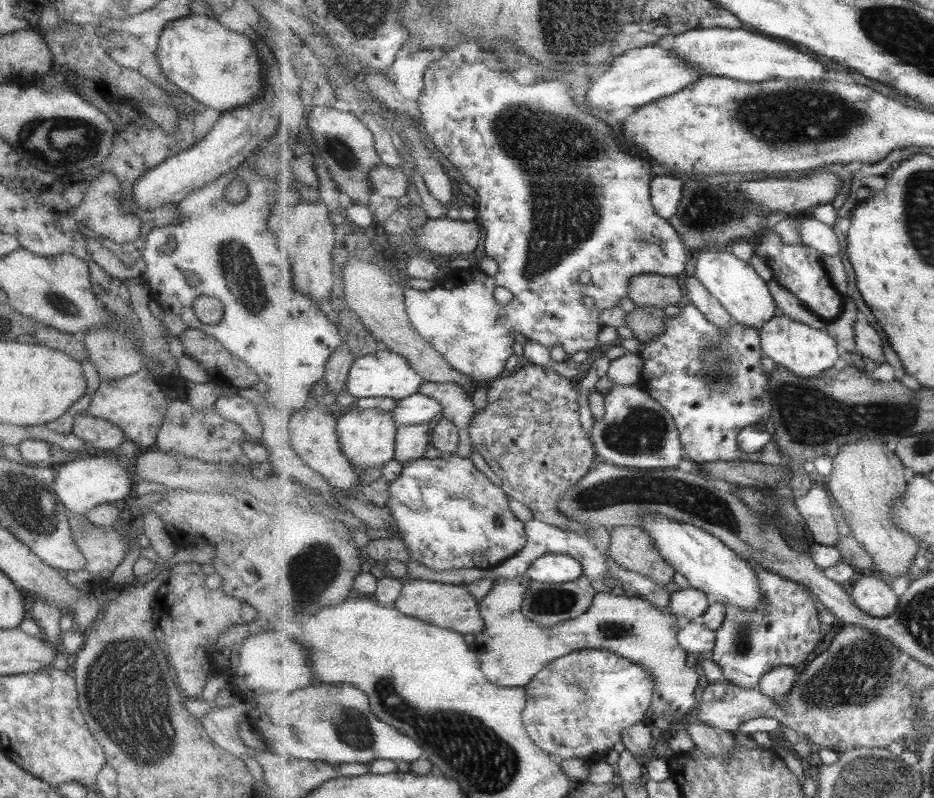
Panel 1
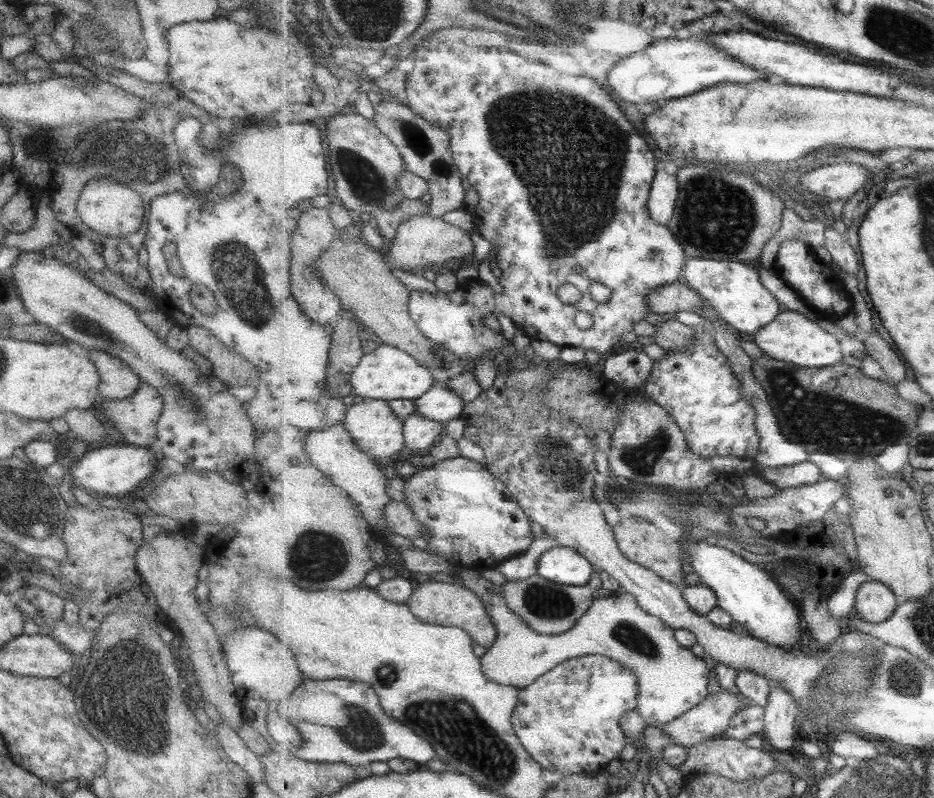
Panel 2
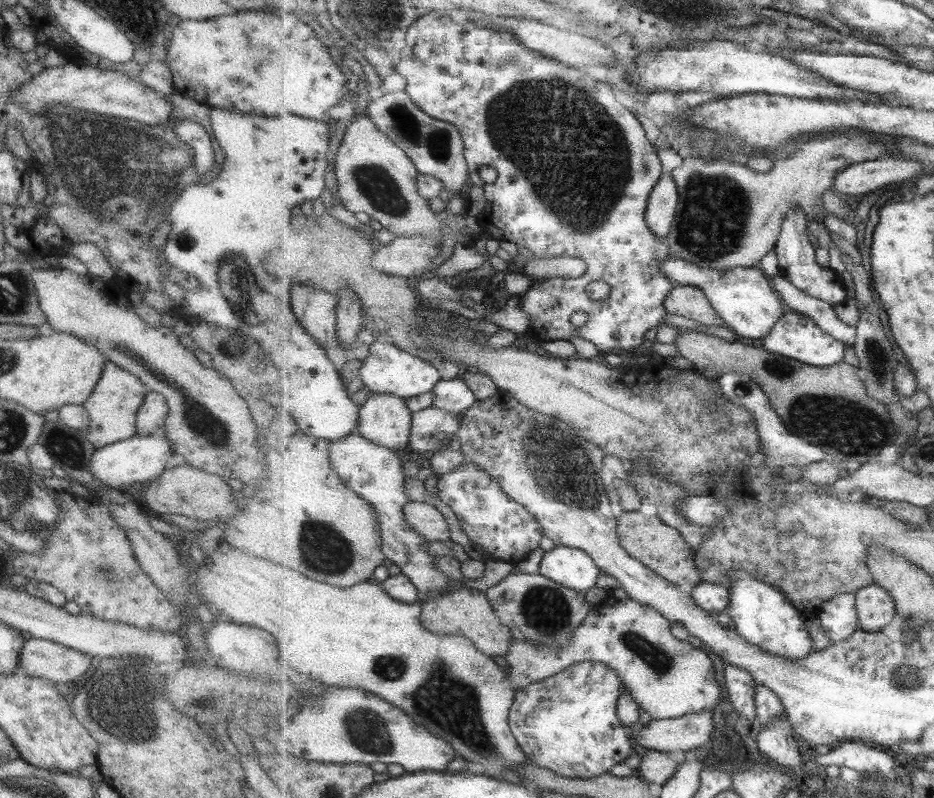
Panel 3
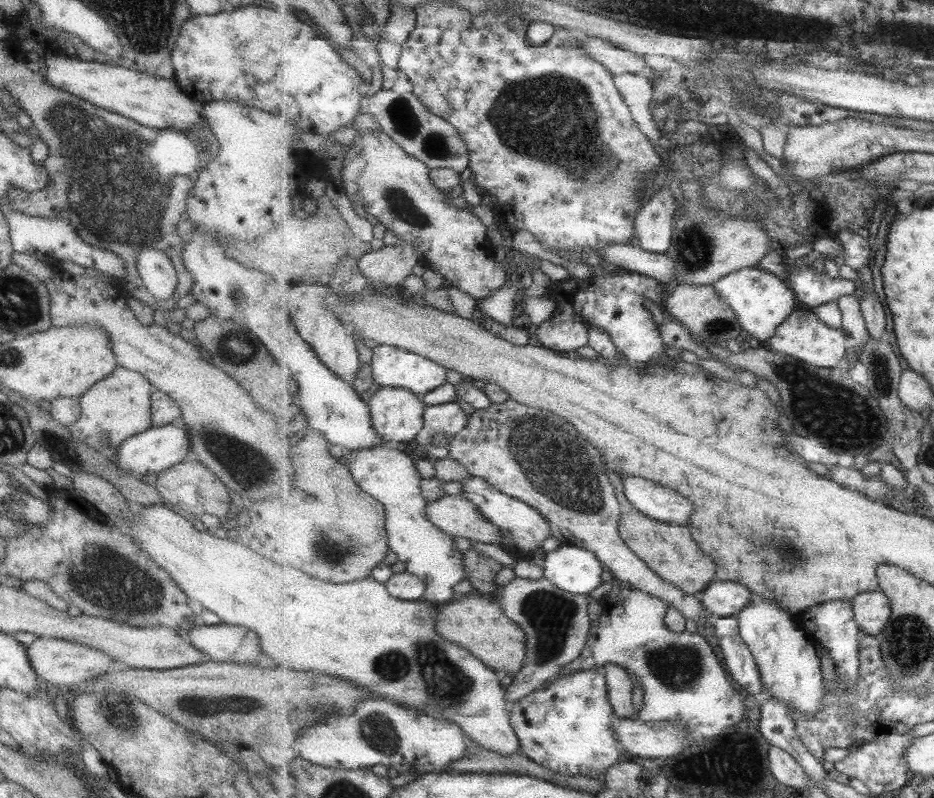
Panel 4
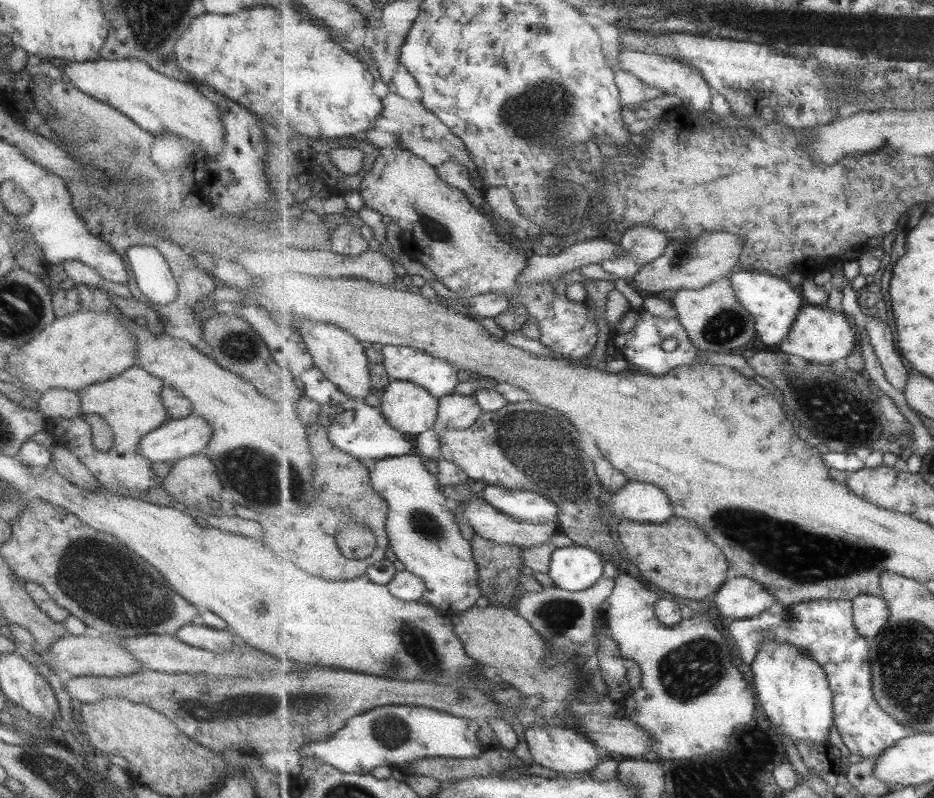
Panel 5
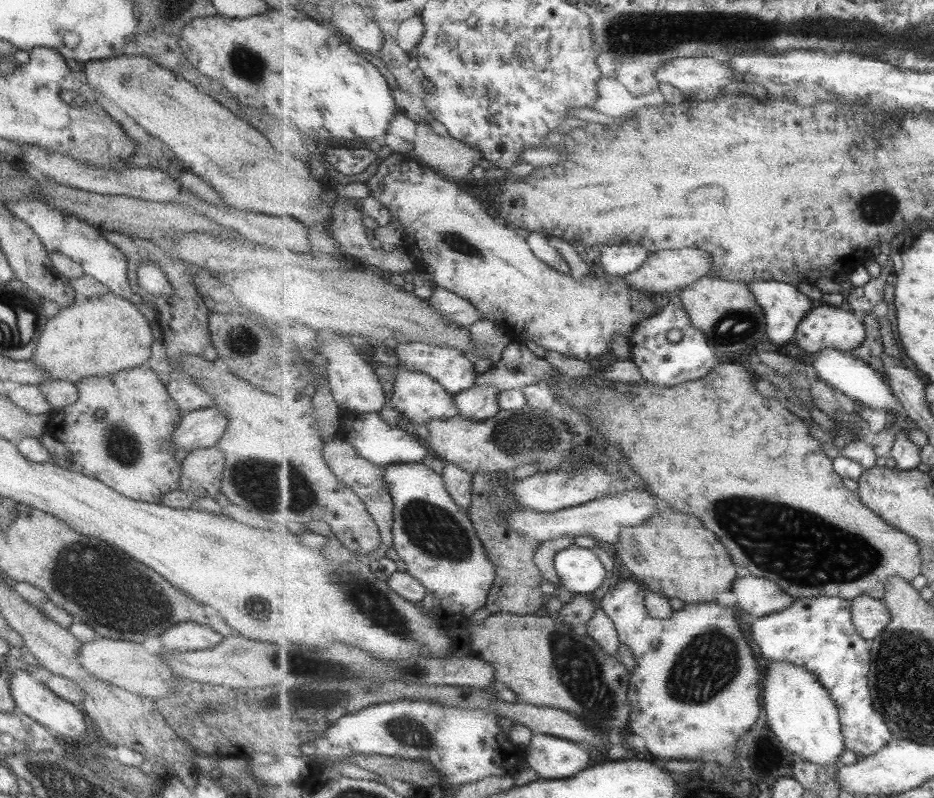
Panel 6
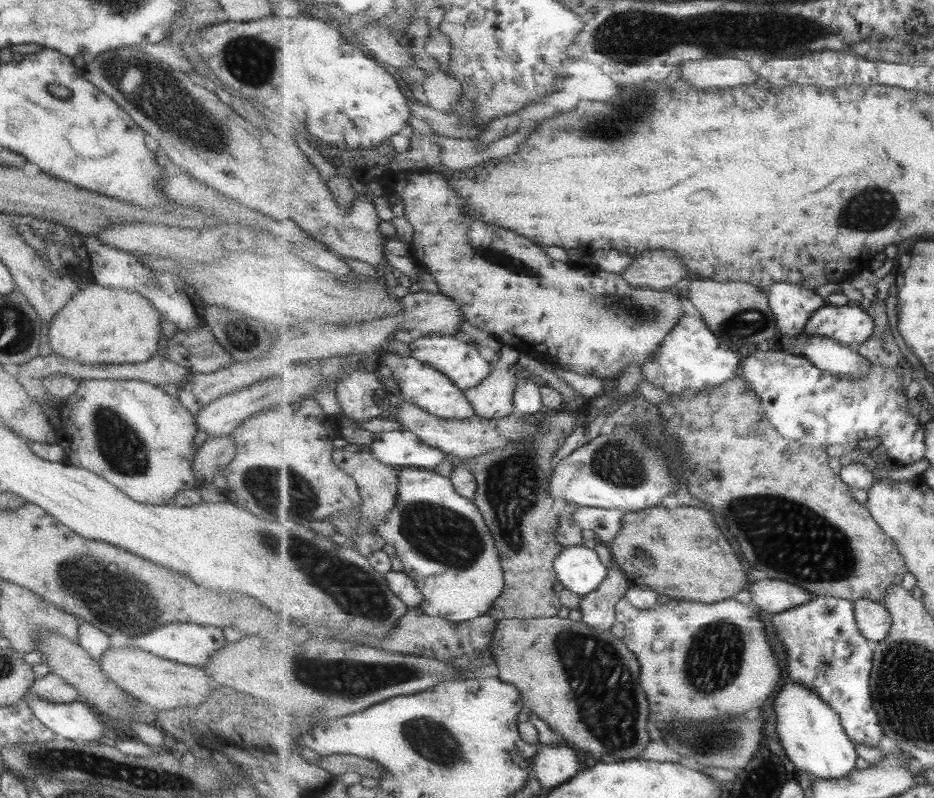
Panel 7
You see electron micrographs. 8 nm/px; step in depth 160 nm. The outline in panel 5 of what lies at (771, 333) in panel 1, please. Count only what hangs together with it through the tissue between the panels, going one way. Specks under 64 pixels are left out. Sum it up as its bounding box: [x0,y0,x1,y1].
[779,305,858,364]

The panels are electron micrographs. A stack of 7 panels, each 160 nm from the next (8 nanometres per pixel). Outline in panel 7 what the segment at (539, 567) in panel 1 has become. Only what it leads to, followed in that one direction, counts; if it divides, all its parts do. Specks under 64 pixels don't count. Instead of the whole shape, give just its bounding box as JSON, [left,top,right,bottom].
[554,545,609,597]

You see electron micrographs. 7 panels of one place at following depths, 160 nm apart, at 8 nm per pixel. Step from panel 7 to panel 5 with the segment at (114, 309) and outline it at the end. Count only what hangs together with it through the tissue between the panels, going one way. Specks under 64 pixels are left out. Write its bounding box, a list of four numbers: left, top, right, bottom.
[4,310,136,394]

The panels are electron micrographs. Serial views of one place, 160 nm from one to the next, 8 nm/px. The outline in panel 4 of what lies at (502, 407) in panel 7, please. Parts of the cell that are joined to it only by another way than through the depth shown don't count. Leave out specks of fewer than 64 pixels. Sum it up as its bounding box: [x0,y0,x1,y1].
[416,402,470,448]

